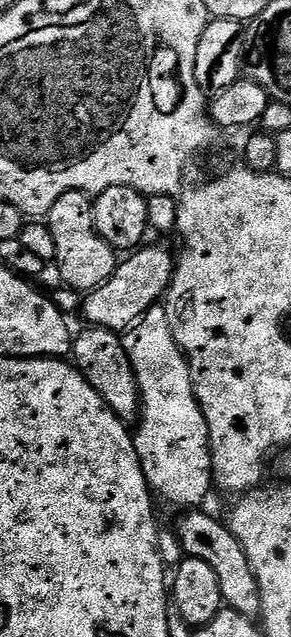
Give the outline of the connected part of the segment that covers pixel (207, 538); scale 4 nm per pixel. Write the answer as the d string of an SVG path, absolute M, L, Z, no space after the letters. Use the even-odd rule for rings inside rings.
M189 510L177 524L175 540L185 551L186 557L205 562L215 572L215 578L219 582L222 601L230 609L237 610L246 604L247 607L256 609L261 603L261 595L255 582L255 574L247 562L247 554L243 554L243 546L230 534L228 527L221 524L213 516L208 516L205 510Z

